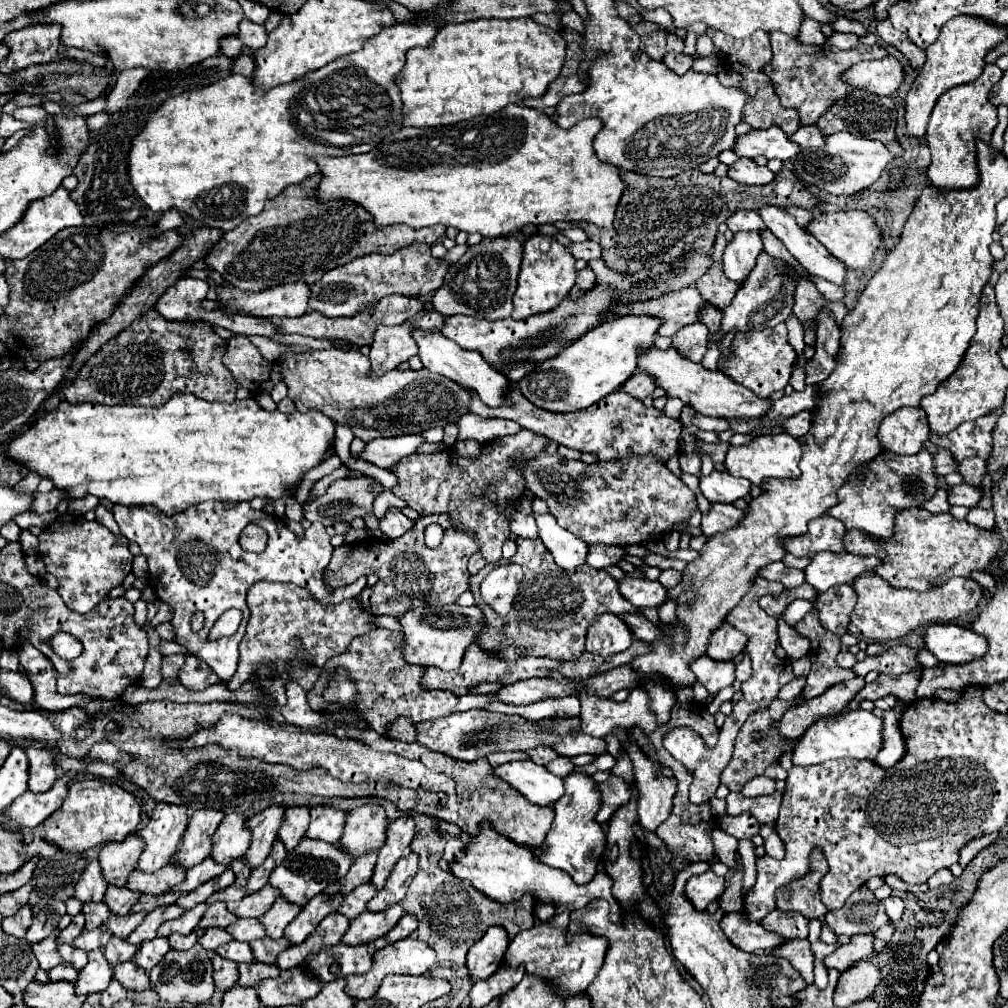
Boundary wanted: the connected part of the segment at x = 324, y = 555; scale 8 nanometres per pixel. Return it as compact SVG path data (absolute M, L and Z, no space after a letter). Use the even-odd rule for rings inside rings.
M203 502L195 508L189 508L189 520L195 520L195 536L173 536L173 520L165 514L159 514L155 506L113 506L113 516L121 528L121 534L129 542L137 542L141 554L147 558L149 574L153 576L149 578L149 584L153 586L157 598L173 608L173 642L185 646L193 656L207 662L207 666L211 666L211 670L215 670L215 674L223 680L229 680L237 670L237 648L245 636L245 628L249 622L245 596L255 582L293 582L307 588L323 604L339 604L341 600L355 598L355 594L359 594L367 584L367 580L357 580L339 590L327 588L327 584L323 582L323 570L331 560L331 538L325 532L325 526L321 522L311 524L305 530L305 538L299 540L281 518L257 510L253 512L247 502L239 502L233 508L225 508L219 502ZM251 522L259 524L269 534L267 548L261 554L245 552L239 546L239 534ZM229 608L239 608L243 612L239 630L233 636L209 640L213 622ZM195 610L201 610L205 614L205 626L199 632L191 632L189 624Z

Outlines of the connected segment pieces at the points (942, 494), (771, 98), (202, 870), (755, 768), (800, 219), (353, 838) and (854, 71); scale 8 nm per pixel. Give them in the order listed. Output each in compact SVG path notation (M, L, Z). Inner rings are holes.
M937 490L935 496L933 496L929 502L925 502L923 508L929 510L929 512L935 512L935 514L949 512L949 510L951 510L951 504L949 504L949 500L947 500L947 490Z
M711 28L711 40L713 44L721 50L723 56L723 66L729 70L735 70L743 76L739 88L747 90L747 94L751 94L753 102L751 106L747 104L743 110L743 120L757 128L769 128L769 126L781 126L789 136L795 134L795 130L799 128L799 112L795 108L785 108L779 102L779 96L775 96L775 90L767 78L767 74L763 74L763 66L767 66L767 62L771 62L771 46L769 46L769 34L759 30L747 38L727 38L727 34Z
M207 856L199 866L193 866L191 870L187 870L187 876L185 880L175 886L177 892L191 892L195 890L197 886L201 886L203 882L211 880L211 878L217 878L219 874L223 874L229 866L219 866L219 862L211 862L211 856Z
M777 698L775 702L771 702L771 706L767 706L767 710L763 708L759 712L755 712L751 718L747 718L747 722L743 724L743 730L739 730L739 738L735 742L733 758L725 766L725 770L721 774L721 784L725 784L731 792L741 792L741 788L755 776L769 776L773 780L779 780L779 778L775 778L779 772L783 772L781 764L779 764L779 756L783 752L789 752L795 746L795 742L799 742L799 738L793 738L793 740L783 738L779 734L779 730L775 730L775 726L779 724L779 720L783 718L783 714L787 710L795 708L795 704L799 704L799 702L797 700L779 700ZM755 732L761 734L759 740L753 738Z
M797 206L787 208L787 212L797 218L797 224L799 224L801 228L807 228L807 224L813 220L813 214L811 214L809 210L803 210L803 208L797 208Z
M363 804L363 806L359 806L347 814L345 830L341 836L341 846L347 852L351 852L353 856L361 856L369 850L379 850L383 846L383 842L387 840L387 834L385 834L387 826L389 826L389 820L385 816L385 810L379 804Z
M885 56L881 60L871 62L859 62L843 74L845 82L877 96L893 96L903 84L903 78L905 70L893 56Z

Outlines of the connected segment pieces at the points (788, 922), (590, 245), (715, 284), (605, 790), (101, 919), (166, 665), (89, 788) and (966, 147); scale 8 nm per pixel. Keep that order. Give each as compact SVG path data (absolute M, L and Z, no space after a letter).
M775 910L769 916L765 916L761 924L763 928L773 930L787 940L793 940L793 938L807 938L809 918L803 918L803 914L787 914L787 912Z
M587 240L587 242L581 242L581 244L573 244L569 246L569 252L575 256L575 258L583 258L583 260L595 260L595 258L601 258L601 246L593 240Z
M717 234L717 240L715 240L715 246L713 246L713 260L715 264L711 266L711 270L699 278L699 282L695 284L701 292L701 296L705 300L709 300L713 306L717 308L727 308L735 296L735 292L739 290L739 284L737 282L731 282L725 274L723 274L723 264L721 264L721 256L723 256L723 250L727 246L727 240L723 234Z
M609 776L607 782L599 784L599 790L601 790L601 796L603 796L603 806L601 810L597 812L597 822L599 824L605 824L613 818L613 814L627 806L627 802L631 800L631 792L633 792L633 784L619 778L619 776Z
M85 902L83 904L83 914L85 914L85 928L91 930L91 928L97 928L97 926L103 926L109 918L109 910L107 910L107 904L105 902Z
M171 654L171 656L163 656L163 662L161 662L161 678L165 682L177 682L177 674L181 670L185 662L185 654Z
M75 780L69 786L69 794L63 800L61 808L51 814L39 828L39 836L45 842L59 846L61 852L67 854L83 854L95 846L105 842L123 842L137 824L141 822L141 806L137 804L135 796L123 790L117 784L109 784L103 780Z
M987 64L983 74L969 84L959 84L939 96L927 126L927 146L931 150L931 164L927 168L927 178L939 190L959 190L977 184L977 164L975 164L975 140L991 140L993 128L997 126L997 108L989 102L991 88L999 82L1001 70L997 64Z

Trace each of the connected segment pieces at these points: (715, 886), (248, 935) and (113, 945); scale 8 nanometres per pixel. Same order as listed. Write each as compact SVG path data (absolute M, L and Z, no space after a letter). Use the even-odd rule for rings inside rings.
M711 870L691 876L685 886L685 894L697 910L705 910L705 906L719 900L723 892L725 892L725 878L713 874Z
M237 918L231 926L227 926L227 932L231 932L233 938L239 942L251 942L265 936L263 926L259 926L259 918Z
M111 936L109 942L107 942L107 946L103 948L103 952L105 952L107 962L109 962L111 966L115 966L115 964L119 964L119 962L127 962L127 960L131 960L131 958L135 956L137 948L139 948L139 946L129 944L129 942L123 940L123 938L115 938L115 936Z

